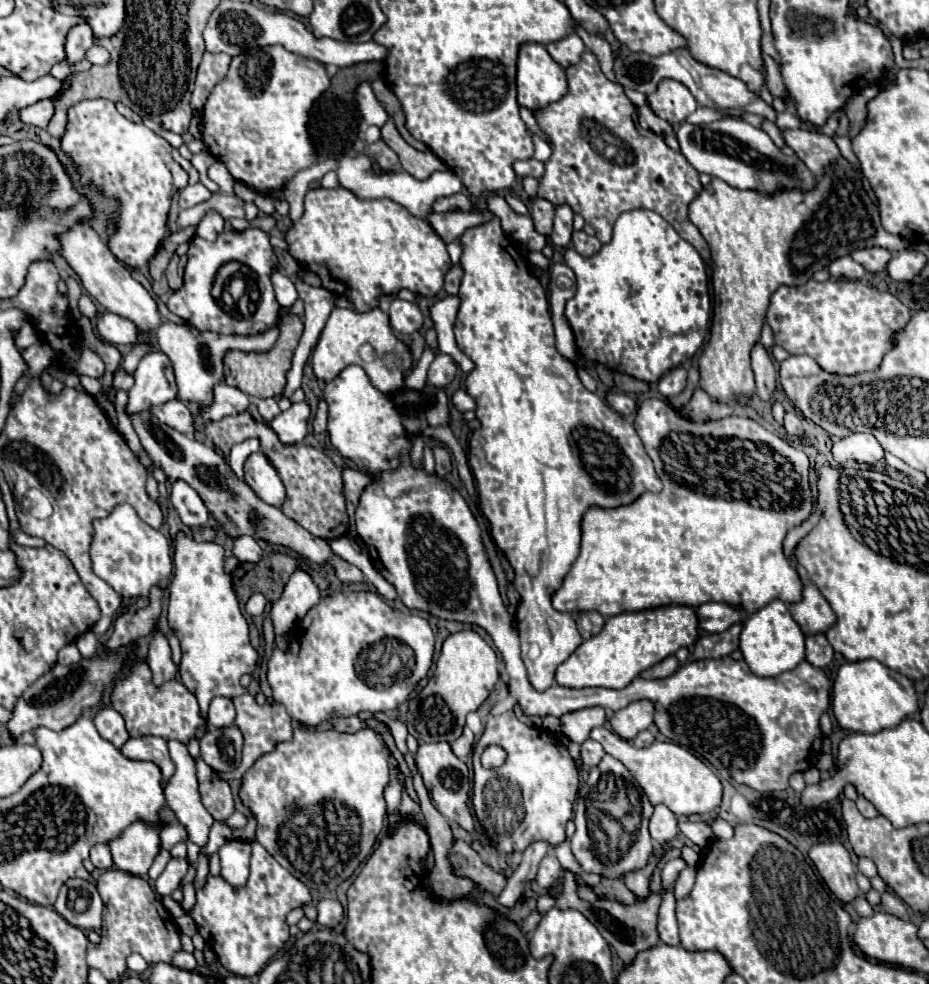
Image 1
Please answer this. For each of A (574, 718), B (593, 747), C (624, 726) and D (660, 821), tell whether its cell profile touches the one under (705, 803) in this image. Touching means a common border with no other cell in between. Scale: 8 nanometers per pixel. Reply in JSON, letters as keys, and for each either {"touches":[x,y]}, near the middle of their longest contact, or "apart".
{"A":{"touches":[593,728]},"B":{"touches":[599,743]},"C":{"touches":[620,737]},"D":{"touches":[669,809]}}

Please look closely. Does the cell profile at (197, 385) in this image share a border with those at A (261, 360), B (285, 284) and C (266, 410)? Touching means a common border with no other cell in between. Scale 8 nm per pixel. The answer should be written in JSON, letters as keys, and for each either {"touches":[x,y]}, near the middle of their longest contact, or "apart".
{"A":{"touches":[278,335]},"B":{"touches":[290,305]},"C":"apart"}

